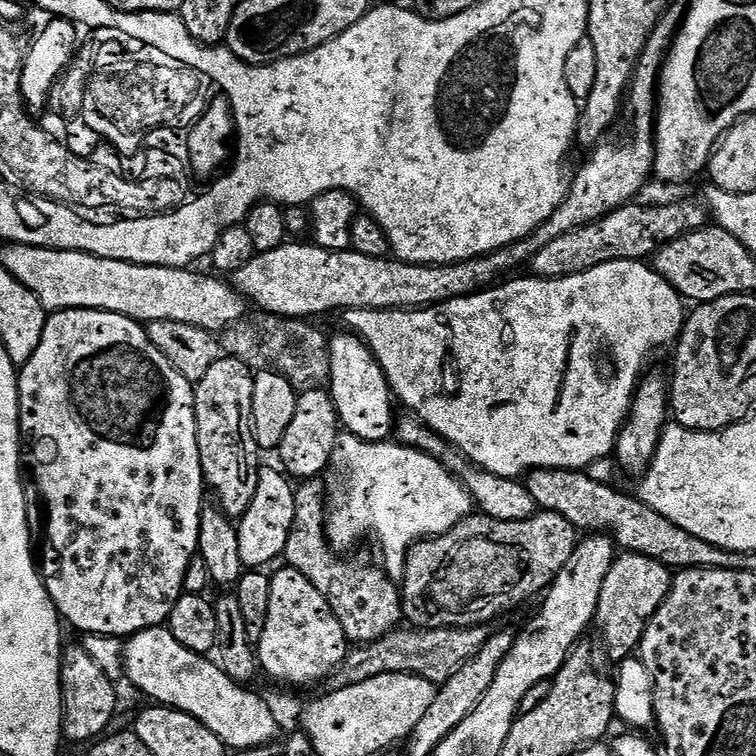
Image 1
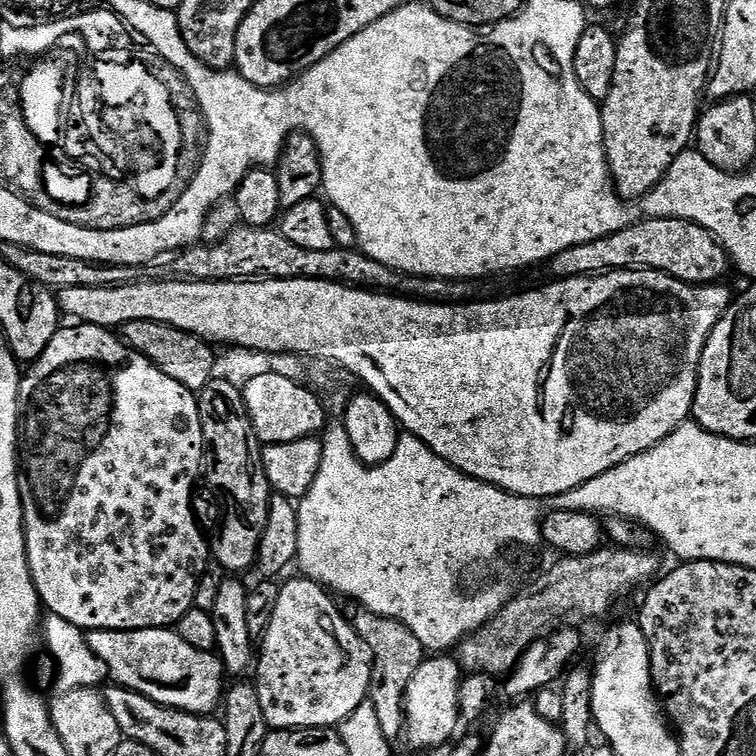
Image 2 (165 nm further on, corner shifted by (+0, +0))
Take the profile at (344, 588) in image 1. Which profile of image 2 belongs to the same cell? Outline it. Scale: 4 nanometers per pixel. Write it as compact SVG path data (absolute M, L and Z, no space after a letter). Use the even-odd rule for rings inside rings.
M359 606L353 609L353 612L347 613L348 621L372 655L370 702L378 714L378 726L382 726L382 734L395 738L399 732L401 735L405 731L404 696L408 693L410 678L414 678L414 670L418 670L418 666L426 659L426 650L422 642L418 642L418 638L414 638L414 634L402 626L402 622L379 616Z

